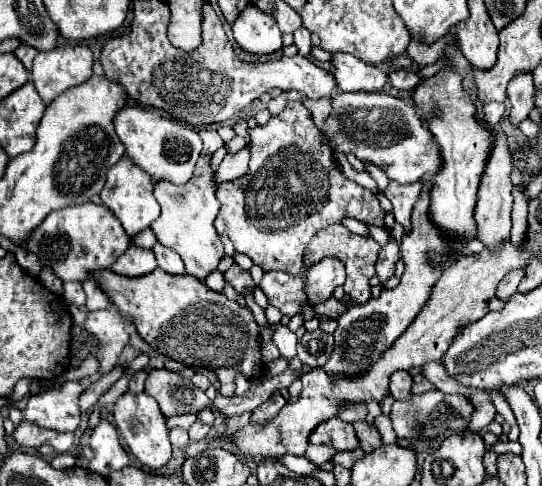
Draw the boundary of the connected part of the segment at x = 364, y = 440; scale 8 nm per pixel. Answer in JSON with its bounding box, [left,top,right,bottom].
[353,420,381,452]

